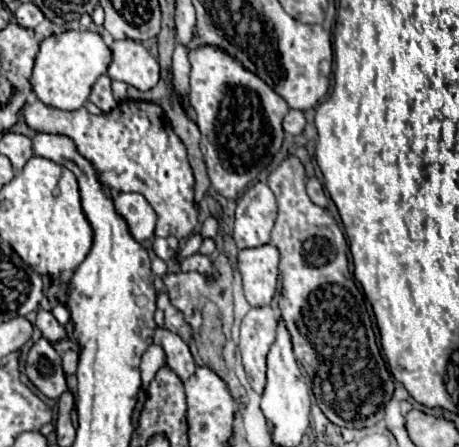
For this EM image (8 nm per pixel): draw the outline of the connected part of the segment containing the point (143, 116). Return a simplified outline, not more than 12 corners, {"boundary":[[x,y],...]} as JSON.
{"boundary":[[38,101],[18,115],[70,137],[108,199],[142,193],[158,237],[196,227],[186,147],[158,103],[110,117]]}

